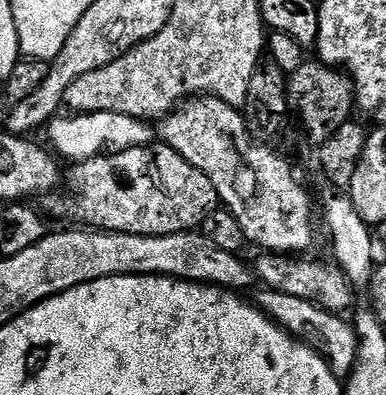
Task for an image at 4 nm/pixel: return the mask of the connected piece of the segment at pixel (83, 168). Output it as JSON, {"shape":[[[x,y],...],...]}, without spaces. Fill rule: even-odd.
{"shape":[[[151,143],[144,147],[132,147],[125,149],[119,153],[108,153],[100,157],[89,157],[87,161],[79,161],[69,166],[68,172],[64,177],[64,190],[66,194],[63,197],[55,196],[51,203],[50,209],[56,216],[71,217],[71,222],[77,223],[82,227],[89,227],[92,229],[101,229],[104,233],[131,233],[132,235],[176,235],[177,233],[188,233],[197,230],[201,226],[202,220],[209,215],[213,209],[219,208],[220,202],[218,200],[218,192],[216,187],[212,185],[212,179],[208,179],[208,175],[204,175],[204,171],[196,171],[196,167],[192,167],[192,163],[188,163],[188,159],[184,159],[176,151],[172,151],[170,145],[161,143]]]}

